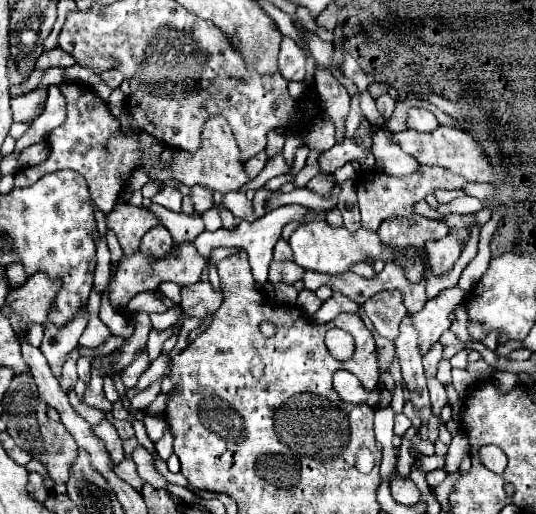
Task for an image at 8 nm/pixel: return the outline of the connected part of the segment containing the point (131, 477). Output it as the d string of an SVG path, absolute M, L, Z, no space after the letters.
M124 459L122 463L114 465L114 473L116 473L116 475L120 475L120 479L124 479L126 483L130 483L136 491L140 491L140 489L142 489L142 485L144 485L144 479L138 475L136 465L134 465L134 461L132 461L132 459Z

